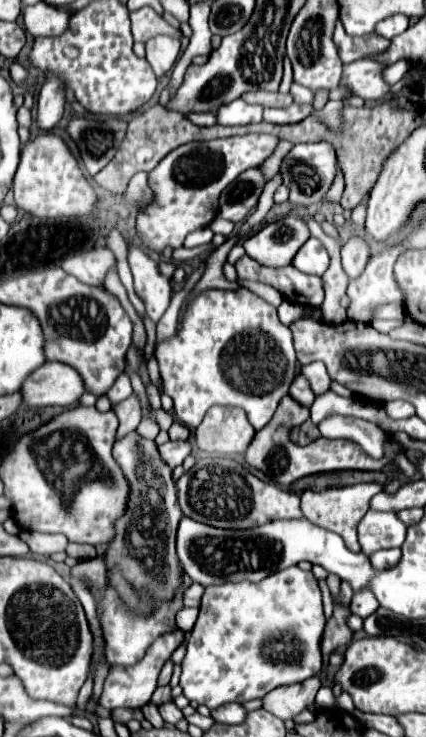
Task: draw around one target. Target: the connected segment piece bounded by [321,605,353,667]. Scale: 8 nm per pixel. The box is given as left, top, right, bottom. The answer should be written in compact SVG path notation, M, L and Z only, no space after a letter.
M334 605L333 614L331 619L327 621L321 641L323 667L329 665L330 654L335 652L338 647L346 646L351 642L353 633L345 625L345 619L349 615L351 615L349 606Z

